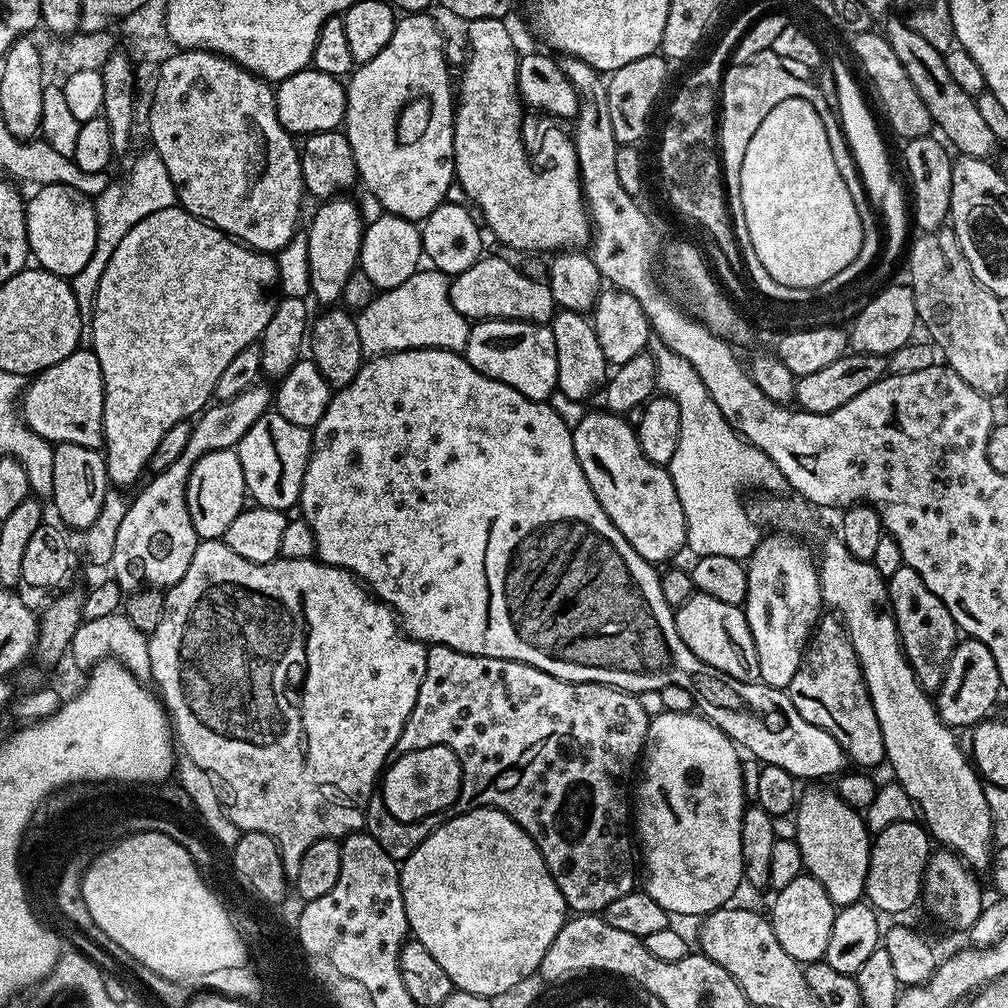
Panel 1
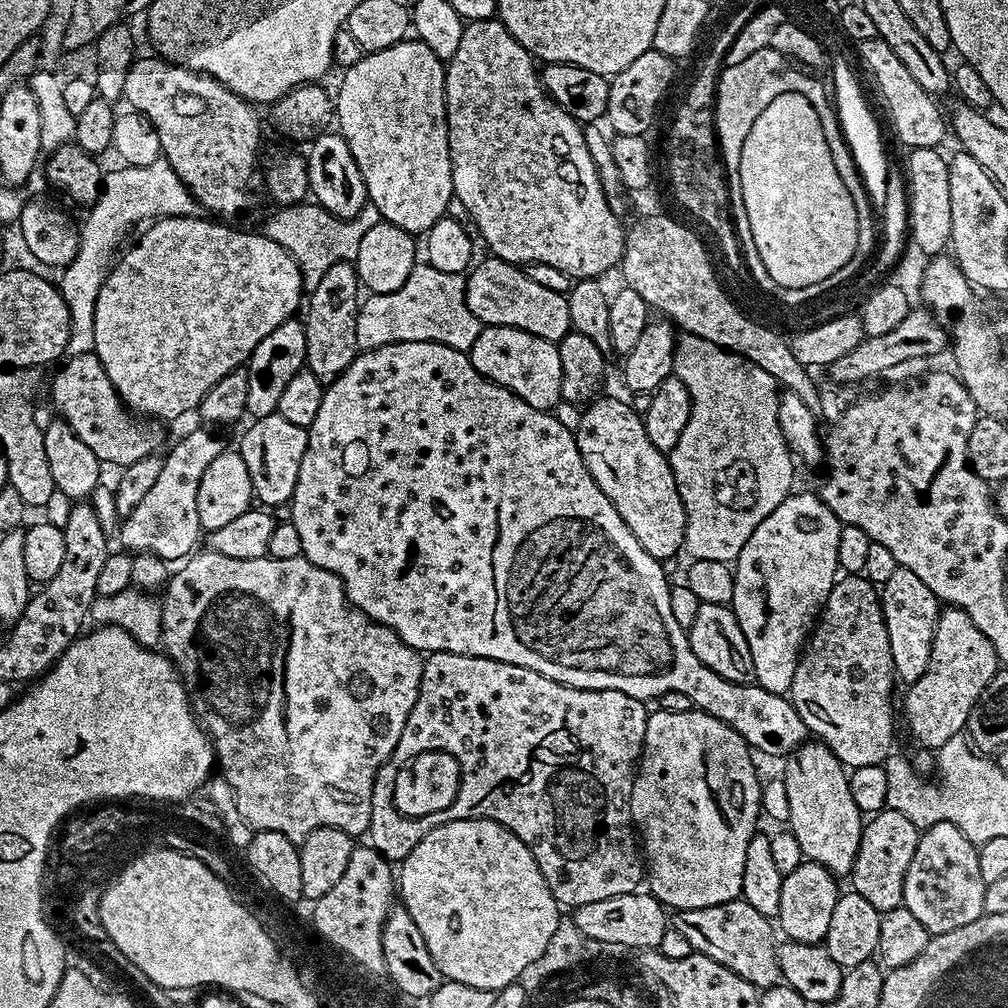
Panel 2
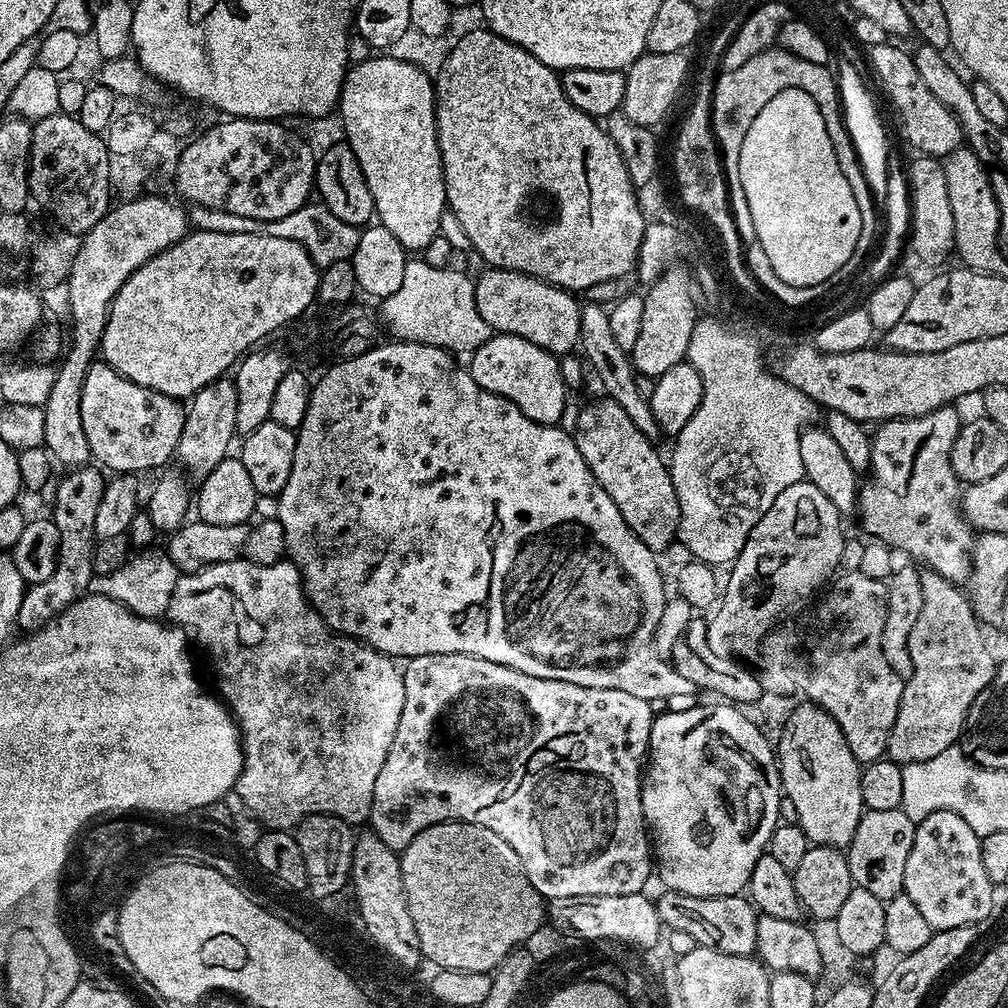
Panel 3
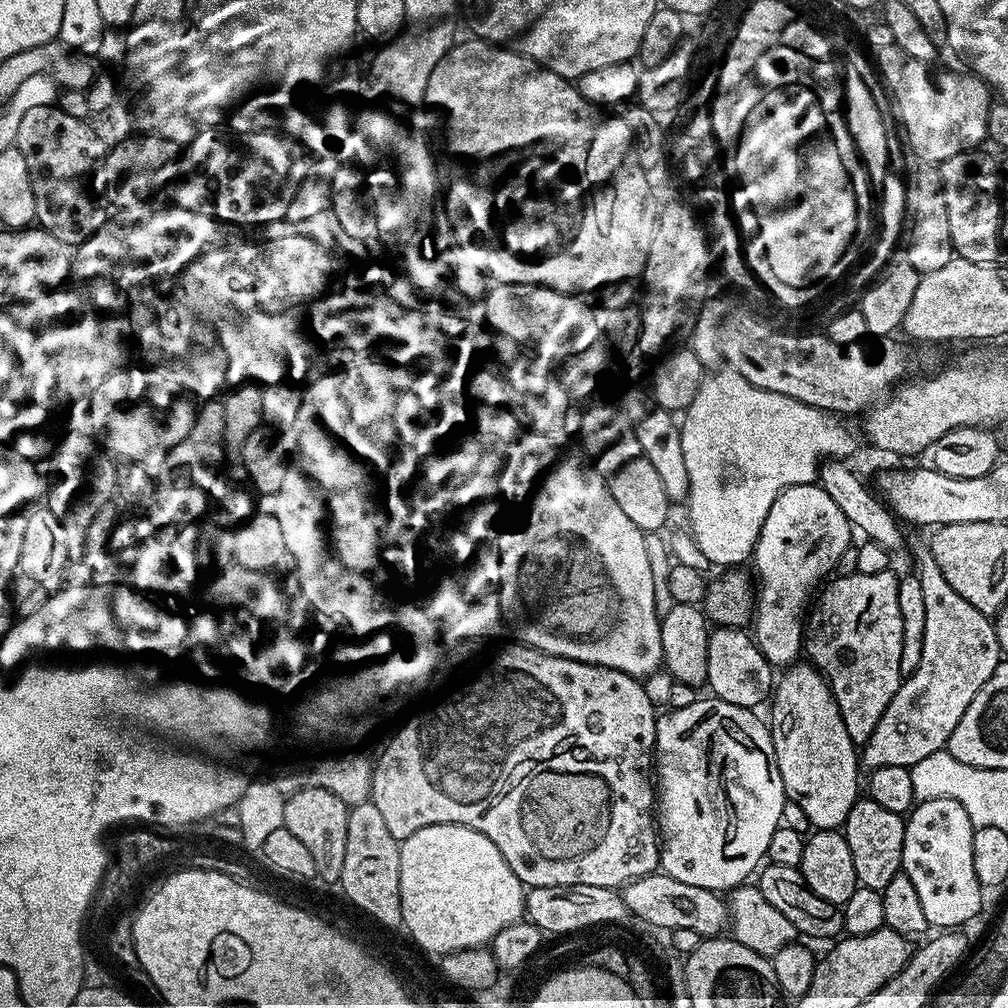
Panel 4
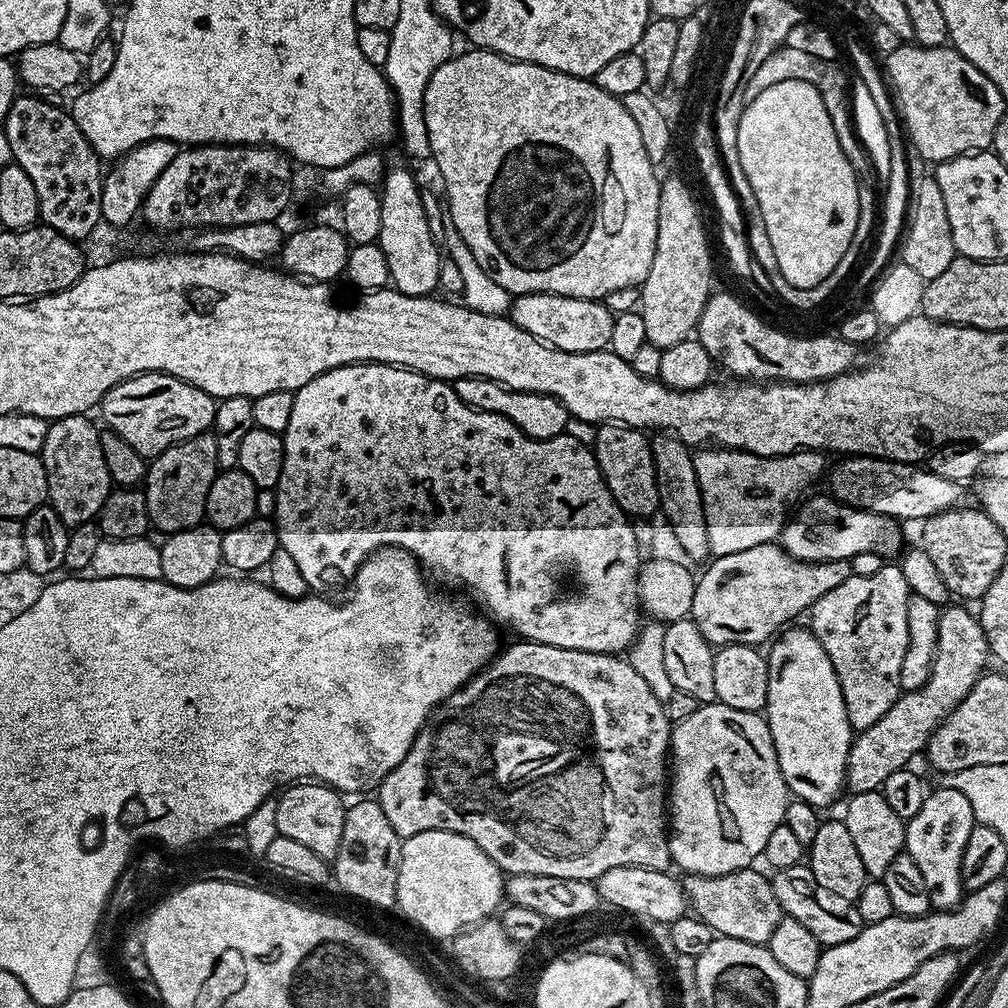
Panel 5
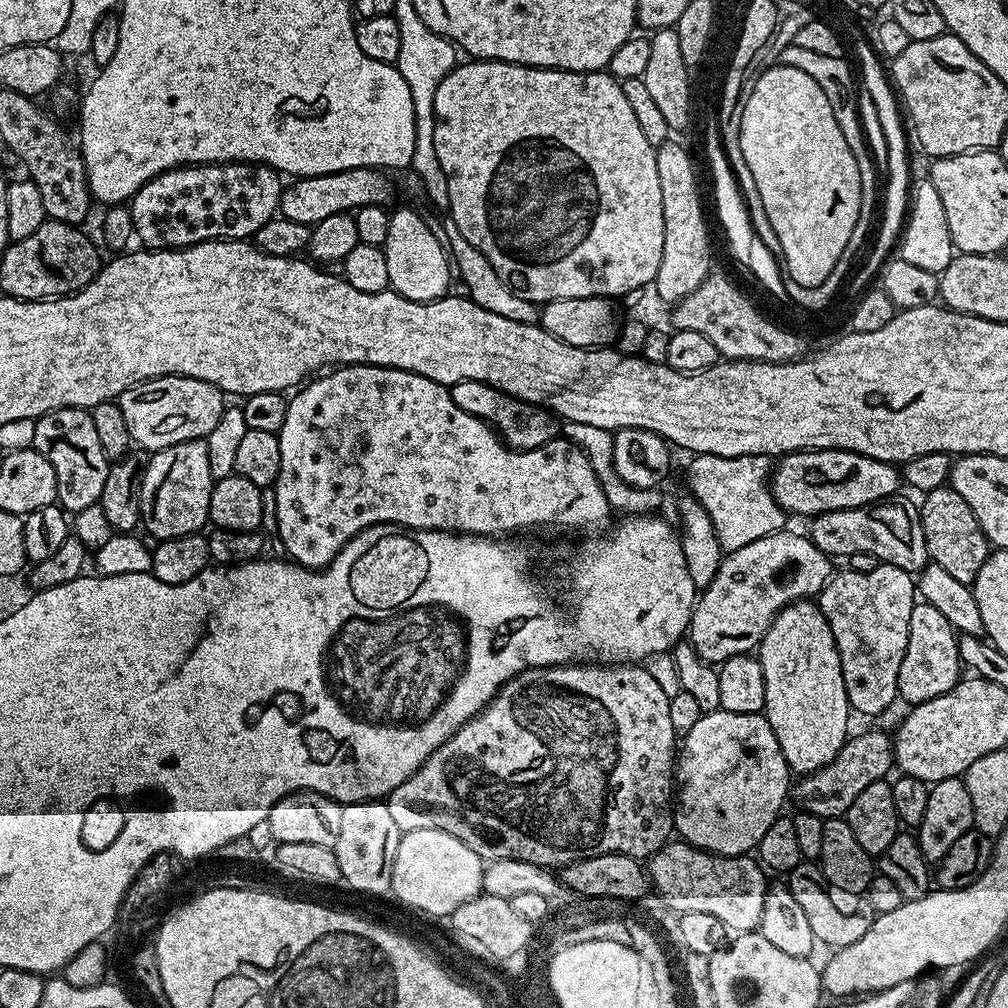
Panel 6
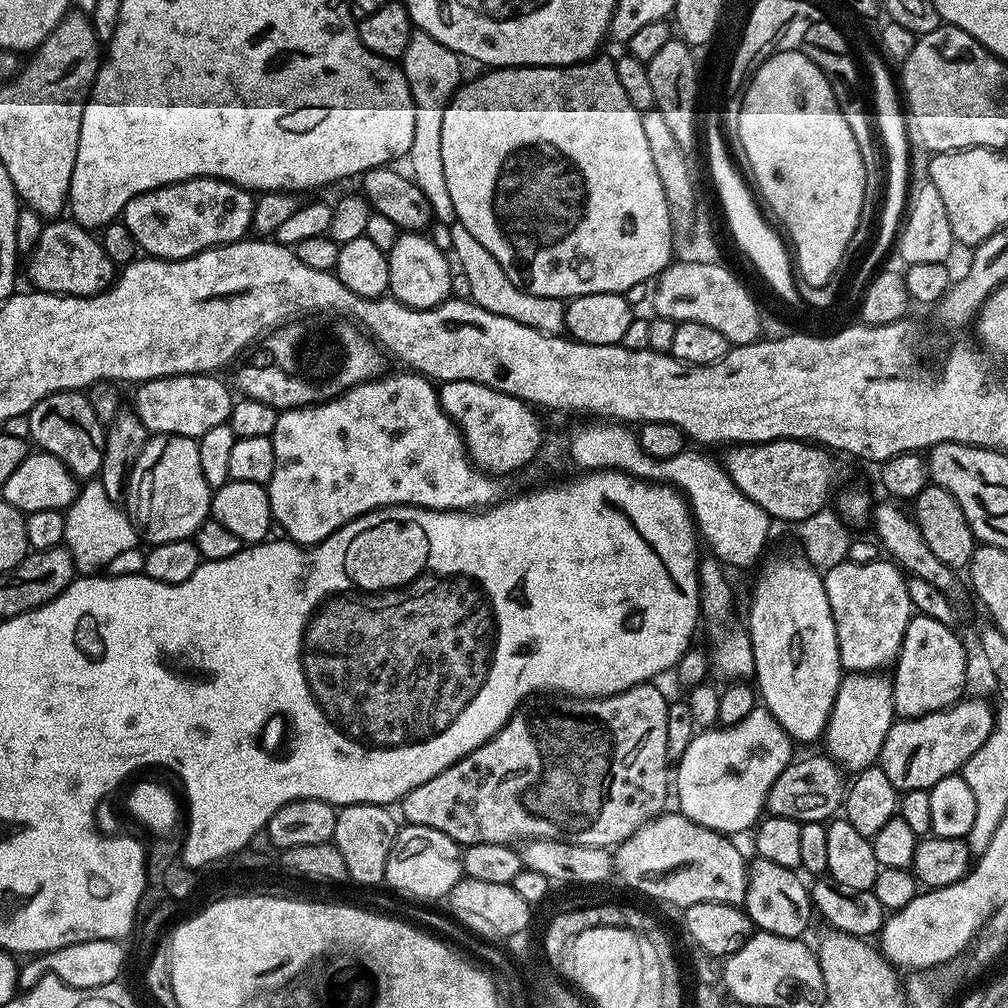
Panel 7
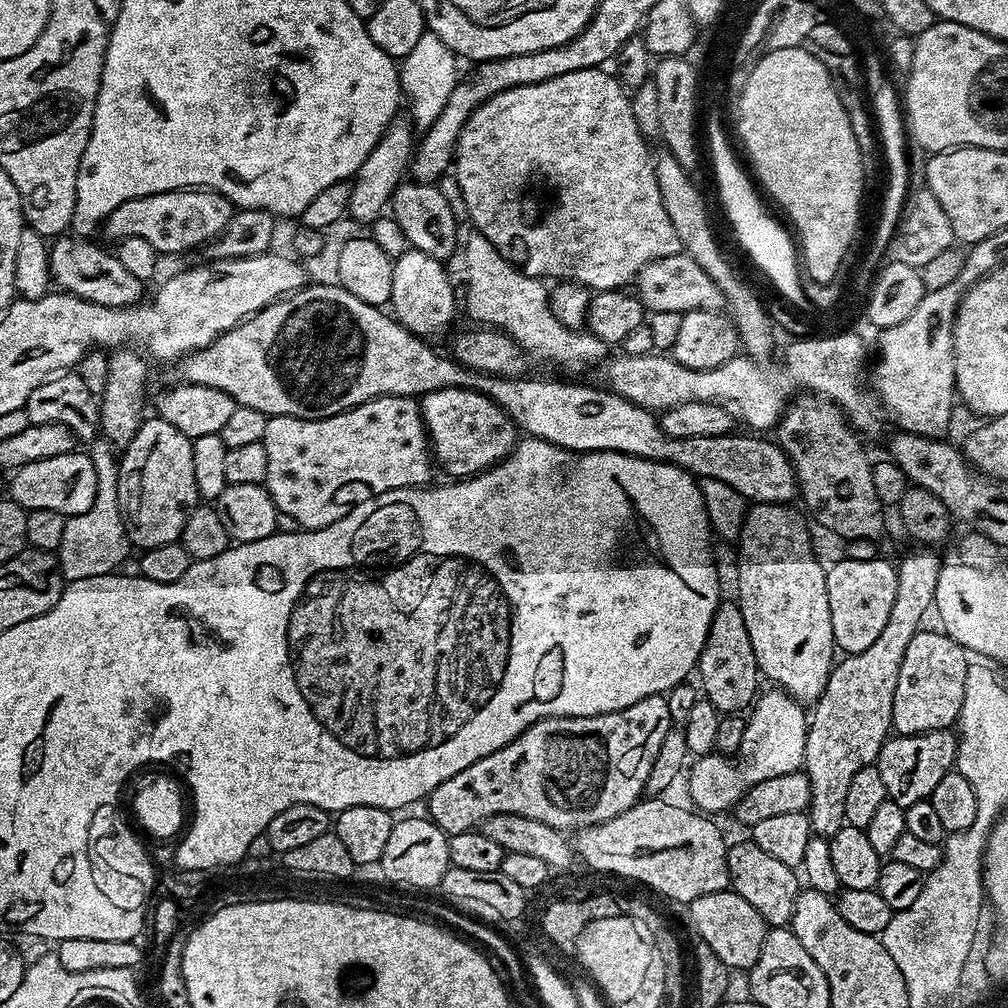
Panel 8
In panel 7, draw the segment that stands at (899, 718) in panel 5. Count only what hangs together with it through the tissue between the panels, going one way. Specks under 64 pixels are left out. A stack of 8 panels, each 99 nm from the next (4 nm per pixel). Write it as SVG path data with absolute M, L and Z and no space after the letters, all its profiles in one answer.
M827 754L819 755L808 756L805 760L793 759L784 767L782 774L774 778L766 805L767 815L794 818L802 825L806 822L831 821L841 811L846 791L845 773Z

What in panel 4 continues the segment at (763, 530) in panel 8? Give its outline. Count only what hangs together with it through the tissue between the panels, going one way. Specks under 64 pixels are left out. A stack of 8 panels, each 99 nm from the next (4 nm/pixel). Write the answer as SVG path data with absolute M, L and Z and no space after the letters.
M797 662L785 669L783 669L782 675L784 676L775 681L774 695L771 697L770 705L772 704L772 720L770 719L770 731L772 734L772 741L774 742L774 754L776 755L776 761L778 762L778 770L782 774L782 782L784 783L784 794L789 800L793 800L798 806L802 806L802 810L806 810L806 818L809 825L813 829L819 830L822 828L834 828L839 829L843 825L844 820L850 814L850 810L855 806L858 793L856 793L856 787L861 787L862 776L860 780L861 769L858 767L858 748L853 744L850 734L846 734L846 726L842 722L842 714L838 710L838 702L834 698L832 688L828 685L828 681L825 680L822 673L816 668L812 667L808 662Z

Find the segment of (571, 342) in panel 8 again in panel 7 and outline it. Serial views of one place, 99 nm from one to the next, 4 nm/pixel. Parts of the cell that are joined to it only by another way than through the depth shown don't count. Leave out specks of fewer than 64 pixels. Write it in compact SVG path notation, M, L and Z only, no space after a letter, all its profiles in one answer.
M457 222L451 225L450 232L452 232L452 248L456 251L457 261L455 260L455 263L458 265L458 268L458 263L460 263L460 268L464 271L464 280L468 283L469 293L467 292L467 295L470 297L472 303L482 306L482 310L490 310L490 314L498 314L502 318L514 318L514 322L522 322L522 326L537 328L540 332L560 334L565 331L565 301L535 296L529 292L524 292L518 286L514 286L514 282L510 282L510 278L506 278L506 270L502 270L502 266L498 266L498 262L494 262L494 254L490 254L490 250L486 250L482 246L482 242L477 242L470 235L470 230L466 230L466 226L462 226Z

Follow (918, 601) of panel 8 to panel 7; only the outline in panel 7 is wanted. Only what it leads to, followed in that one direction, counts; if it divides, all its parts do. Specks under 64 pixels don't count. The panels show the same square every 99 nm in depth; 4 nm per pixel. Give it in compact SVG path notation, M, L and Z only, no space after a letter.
M849 672L841 679L834 706L830 710L822 737L823 751L845 773L855 774L863 768L871 768L879 761L882 742L886 742L886 734L896 719L891 675Z

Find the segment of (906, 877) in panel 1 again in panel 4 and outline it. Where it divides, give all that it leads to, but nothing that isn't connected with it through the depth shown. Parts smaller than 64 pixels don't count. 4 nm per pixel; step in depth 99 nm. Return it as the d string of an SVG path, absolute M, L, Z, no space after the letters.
M857 799L843 822L842 831L850 846L850 854L854 854L854 874L859 887L882 890L890 878L901 875L904 821L904 816L894 814L894 810L885 810L883 806L878 806L878 802Z

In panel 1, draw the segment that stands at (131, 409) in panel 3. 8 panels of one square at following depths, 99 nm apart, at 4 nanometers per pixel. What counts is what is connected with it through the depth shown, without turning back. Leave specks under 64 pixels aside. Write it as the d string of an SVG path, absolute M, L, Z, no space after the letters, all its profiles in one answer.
M77 350L31 377L22 396L22 412L33 432L53 445L77 444L99 449L104 442L104 379L95 352Z

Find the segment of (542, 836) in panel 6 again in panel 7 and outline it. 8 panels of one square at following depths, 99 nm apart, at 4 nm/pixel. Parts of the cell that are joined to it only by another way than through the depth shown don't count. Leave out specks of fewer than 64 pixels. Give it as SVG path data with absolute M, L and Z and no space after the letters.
M652 682L635 684L625 692L613 696L561 696L548 694L543 698L532 698L517 708L516 713L504 723L502 730L494 734L478 750L466 754L454 766L442 770L442 774L434 774L430 782L422 782L422 786L414 786L399 801L399 815L407 823L418 826L430 826L445 834L461 846L494 842L498 844L512 844L526 840L561 840L567 844L581 844L595 848L611 849L619 846L626 838L633 836L640 827L650 823L665 811L664 803L670 800L670 757L668 754L668 735L666 734L666 710L669 700L662 698Z

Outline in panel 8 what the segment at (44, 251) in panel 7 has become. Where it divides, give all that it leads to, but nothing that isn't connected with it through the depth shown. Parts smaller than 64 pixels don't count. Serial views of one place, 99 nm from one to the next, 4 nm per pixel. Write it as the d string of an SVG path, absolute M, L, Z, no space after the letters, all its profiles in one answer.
M65 234L51 245L48 257L52 279L65 293L94 302L107 308L131 308L145 299L145 281L130 274L116 256L115 251L99 248L91 239L79 239Z

